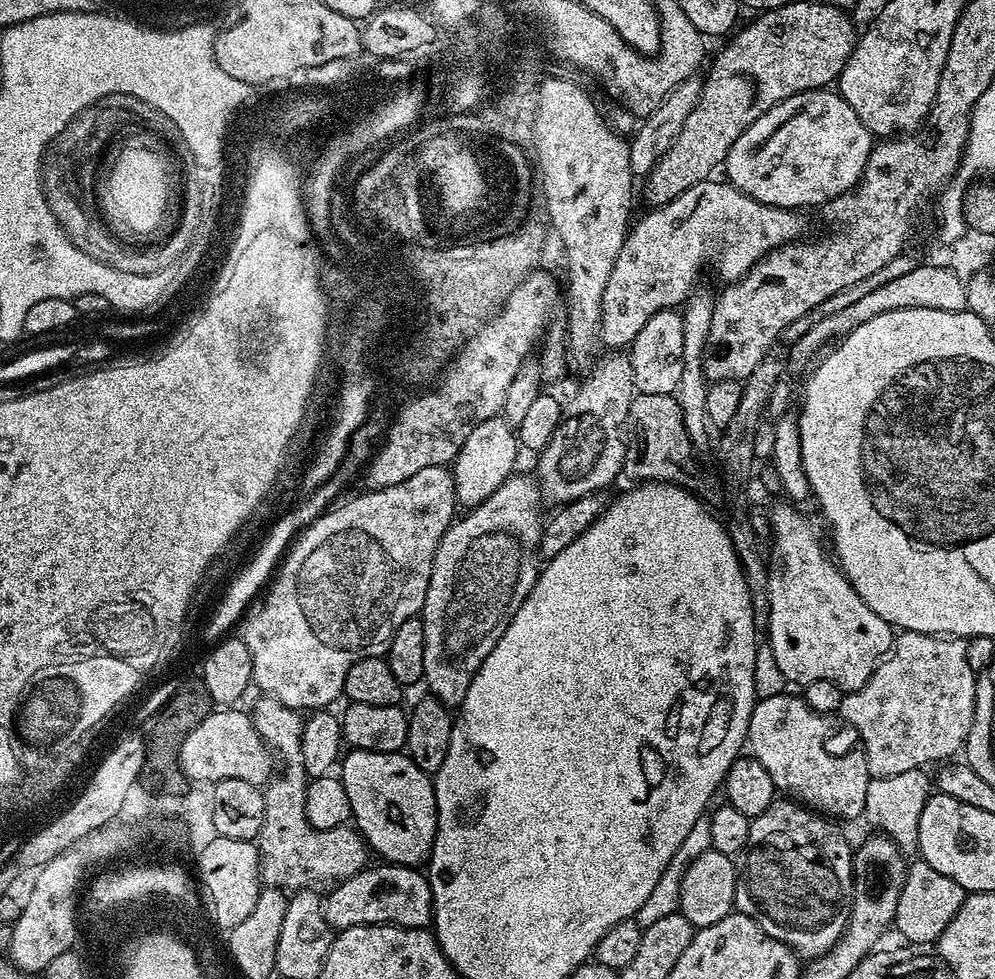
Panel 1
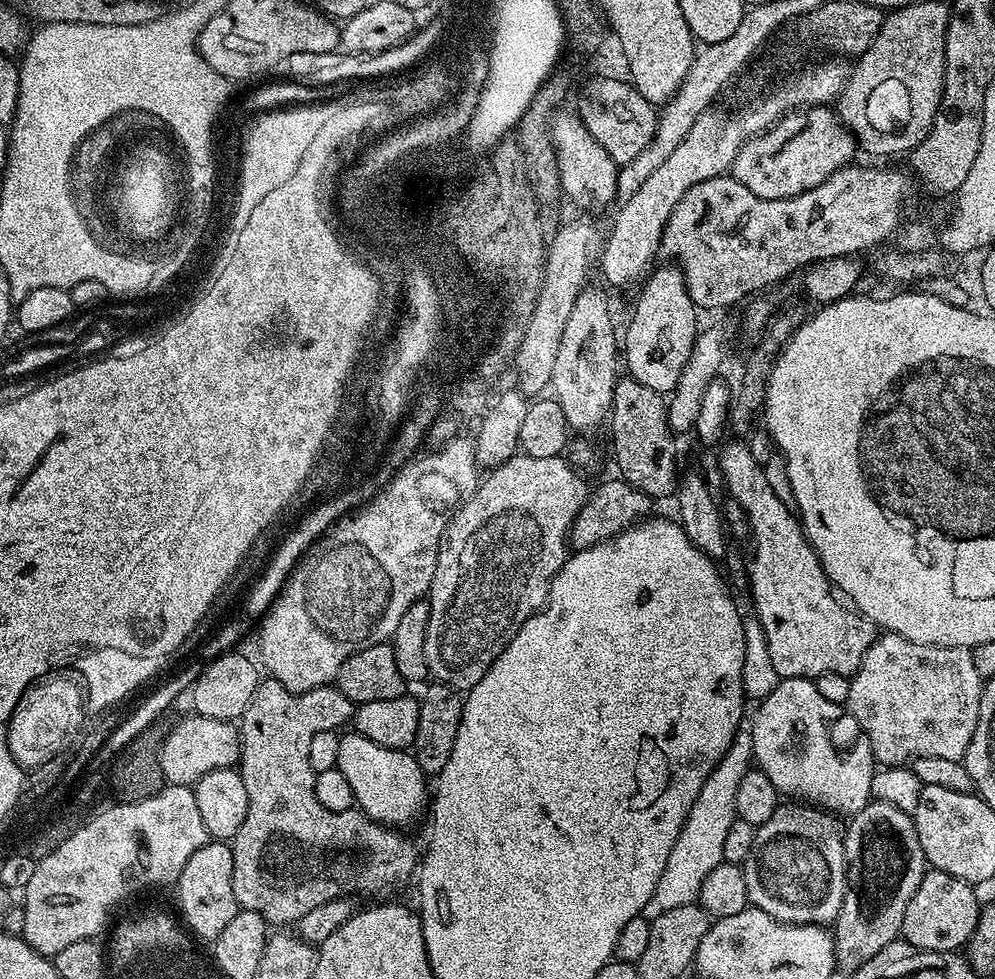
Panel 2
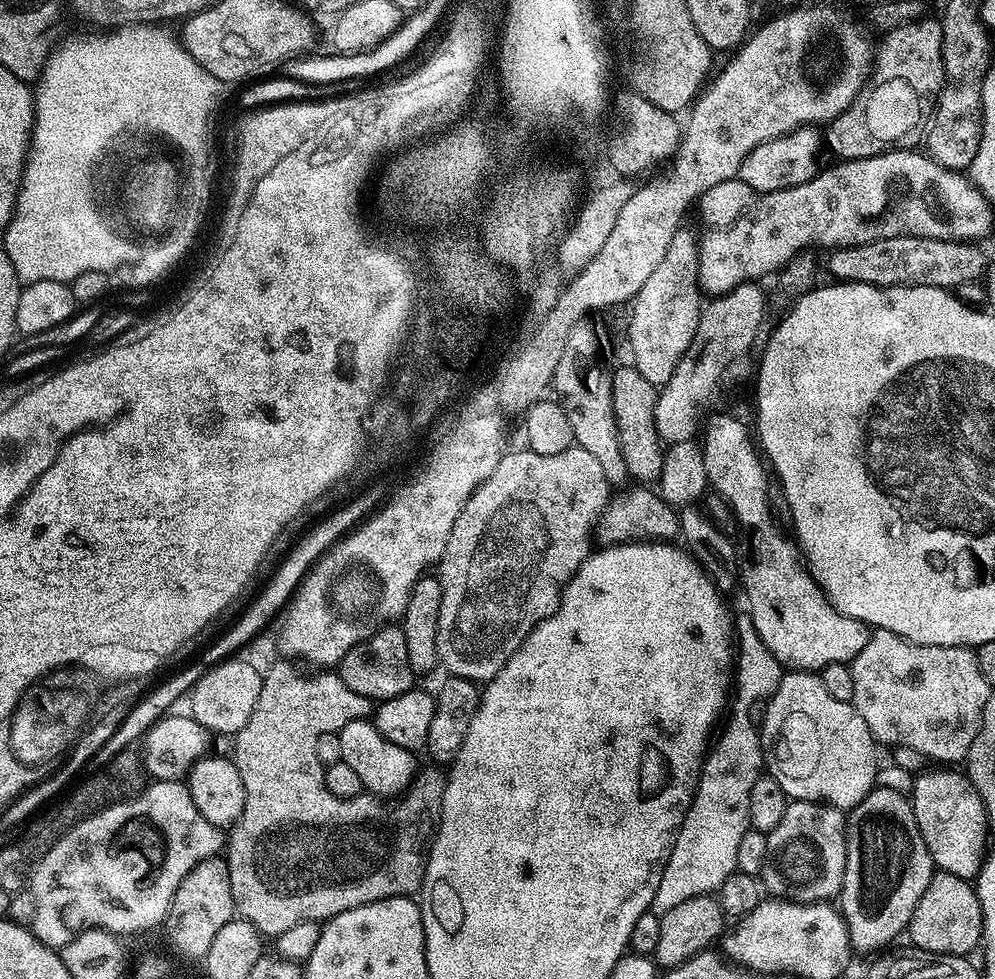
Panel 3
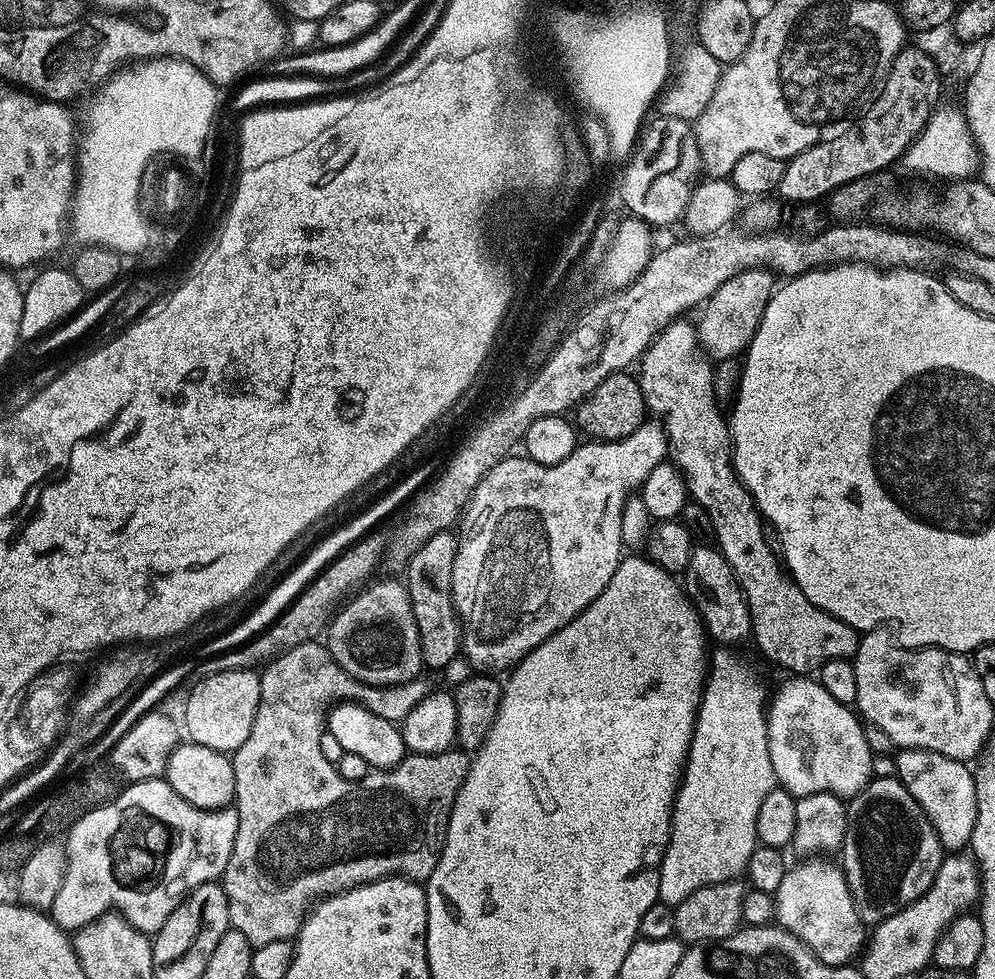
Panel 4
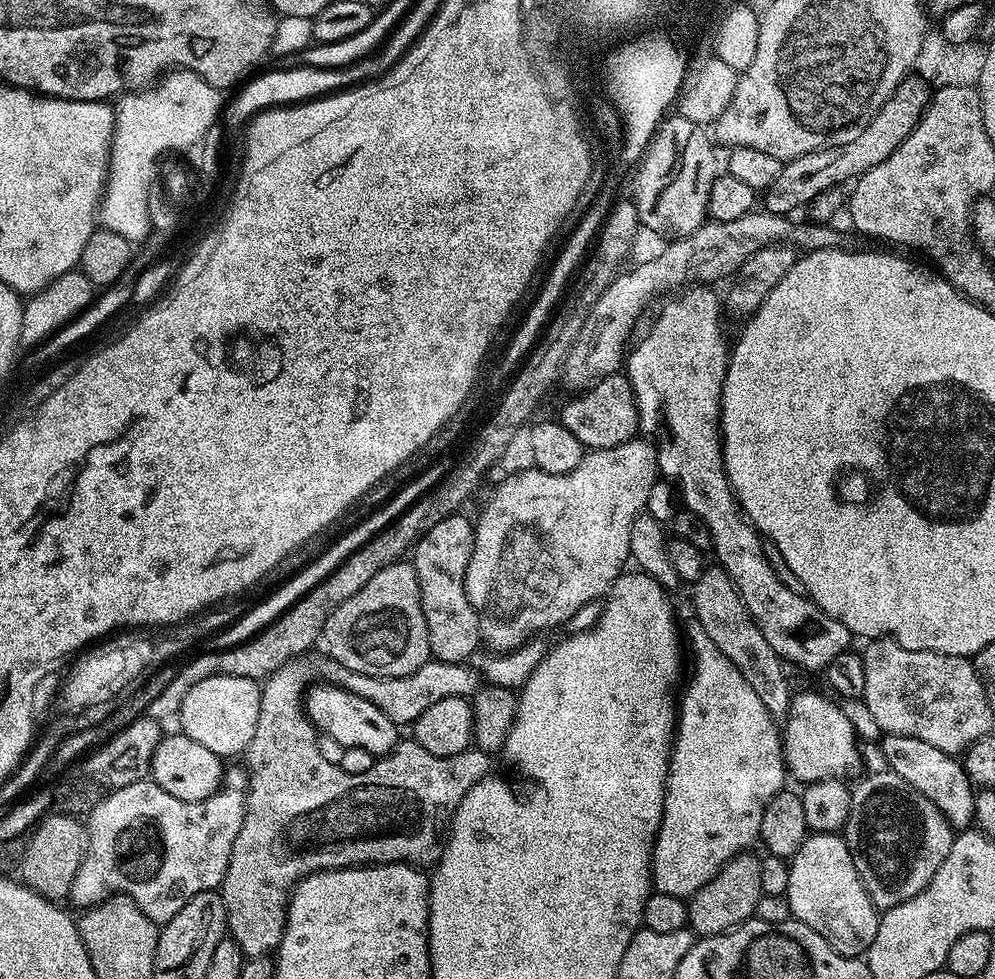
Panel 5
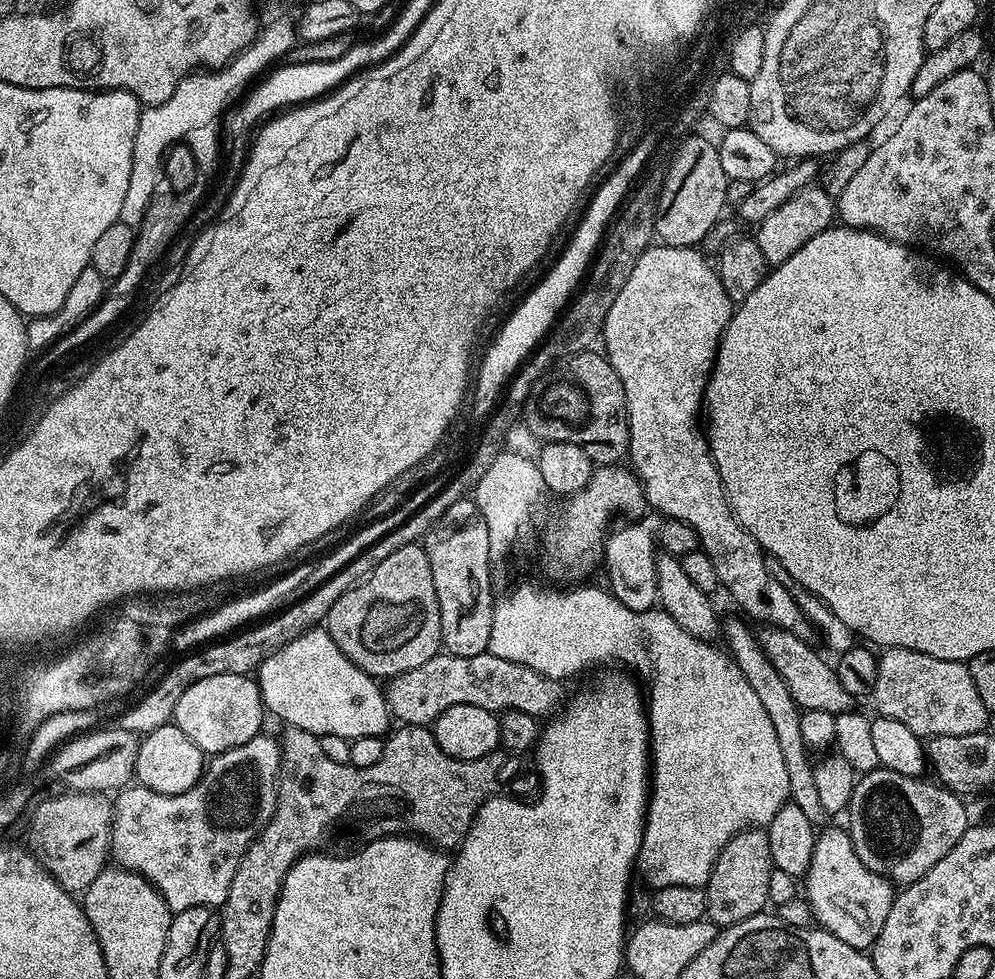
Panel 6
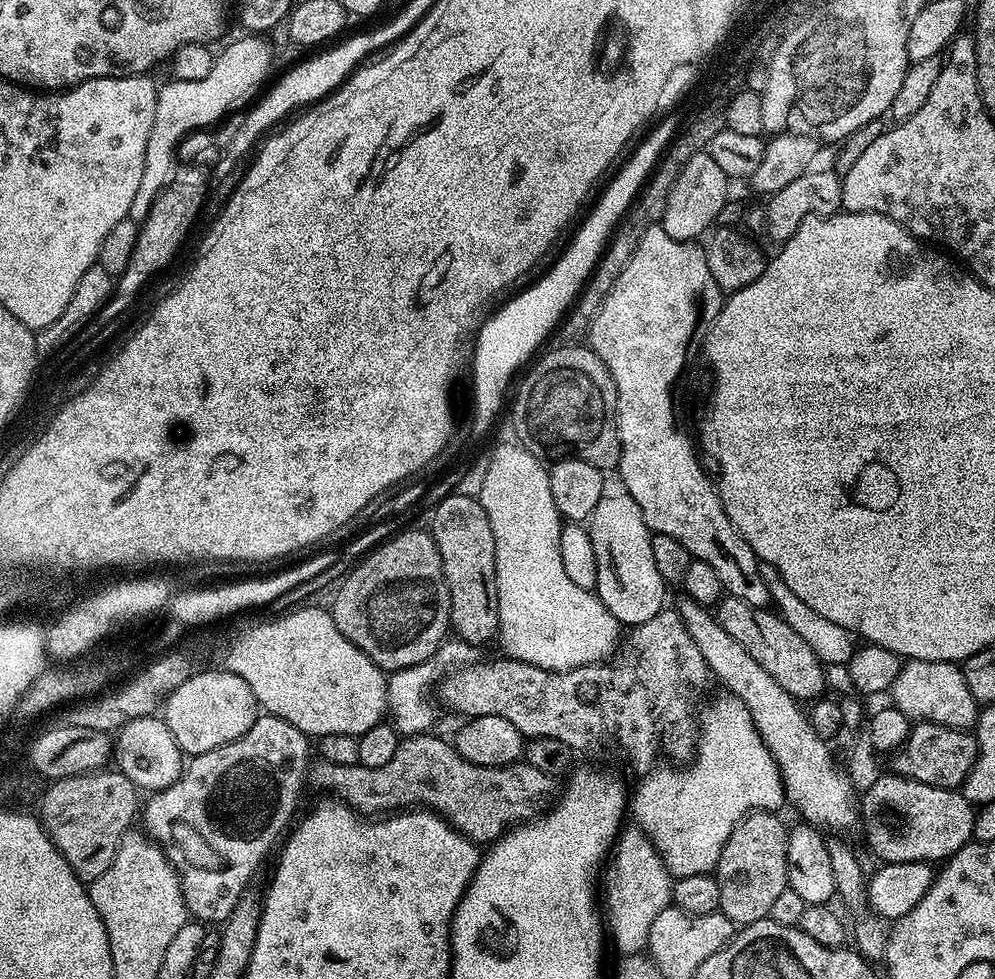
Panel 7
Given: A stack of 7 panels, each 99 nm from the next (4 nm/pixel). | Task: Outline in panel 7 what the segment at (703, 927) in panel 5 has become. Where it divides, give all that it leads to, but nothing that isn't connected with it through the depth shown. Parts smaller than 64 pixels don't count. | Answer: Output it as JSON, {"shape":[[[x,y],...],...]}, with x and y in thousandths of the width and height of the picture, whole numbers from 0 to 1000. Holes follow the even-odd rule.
{"shape":[[[767,827],[752,830],[747,838],[742,840],[742,844],[738,844],[738,848],[722,876],[718,894],[722,901],[724,932],[730,938],[734,938],[736,944],[747,946],[763,940],[771,940],[774,925],[778,925],[778,920],[786,913],[786,909],[792,906],[792,894],[790,893],[792,846],[783,838],[784,836],[781,830]]]}

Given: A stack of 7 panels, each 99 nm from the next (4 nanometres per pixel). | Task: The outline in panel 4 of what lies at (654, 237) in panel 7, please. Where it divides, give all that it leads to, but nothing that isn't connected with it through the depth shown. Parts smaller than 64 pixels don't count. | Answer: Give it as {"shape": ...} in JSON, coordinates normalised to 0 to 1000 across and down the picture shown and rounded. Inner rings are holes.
{"shape":[[[687,325],[676,327],[651,352],[641,372],[643,397],[650,420],[660,421],[655,422],[660,426],[667,425],[663,427],[671,442],[673,466],[690,490],[694,510],[710,520],[718,533],[719,555],[739,584],[739,590],[743,592],[752,613],[753,627],[756,630],[755,653],[760,653],[760,658],[768,665],[770,673],[789,682],[792,688],[812,688],[815,687],[812,686],[815,682],[816,685],[823,683],[831,674],[859,671],[862,657],[860,642],[818,619],[818,615],[814,615],[814,611],[810,611],[810,607],[806,607],[803,599],[796,593],[778,560],[776,565],[776,560],[768,549],[769,532],[760,518],[760,512],[752,504],[752,497],[745,492],[740,477],[736,474],[736,443],[733,430],[729,422],[728,425],[724,422],[724,413],[720,410],[720,392],[716,389],[717,373],[702,359],[701,336],[696,332],[694,335],[689,328]]]}

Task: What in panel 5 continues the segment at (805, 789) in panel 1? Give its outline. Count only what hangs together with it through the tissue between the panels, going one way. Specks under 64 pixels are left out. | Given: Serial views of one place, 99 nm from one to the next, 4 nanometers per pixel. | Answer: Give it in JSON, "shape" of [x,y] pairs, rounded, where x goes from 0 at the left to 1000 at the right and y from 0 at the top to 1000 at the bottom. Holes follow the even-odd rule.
{"shape":[[[801,706],[799,710],[797,710],[796,717],[793,721],[792,729],[786,735],[786,759],[788,761],[788,778],[791,784],[791,788],[794,790],[795,796],[796,793],[800,797],[805,797],[805,802],[811,803],[813,801],[817,801],[818,799],[822,799],[823,797],[848,797],[849,795],[853,795],[852,793],[856,793],[860,788],[865,788],[865,757],[862,755],[860,751],[860,747],[858,746],[858,742],[854,737],[854,733],[850,733],[850,729],[848,728],[847,722],[835,719],[832,715],[827,715],[824,711],[819,711],[816,707],[803,707]]]}

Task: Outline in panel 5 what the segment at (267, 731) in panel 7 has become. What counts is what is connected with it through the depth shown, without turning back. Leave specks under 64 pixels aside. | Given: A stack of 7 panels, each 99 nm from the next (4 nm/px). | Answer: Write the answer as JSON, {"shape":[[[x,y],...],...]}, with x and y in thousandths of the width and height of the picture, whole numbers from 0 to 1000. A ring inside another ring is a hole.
{"shape":[[[226,783],[225,796],[223,804],[221,804],[215,812],[206,817],[199,819],[187,819],[183,815],[175,815],[175,811],[167,811],[167,807],[163,807],[163,803],[159,803],[157,798],[152,795],[146,795],[135,799],[131,803],[123,803],[116,807],[110,808],[101,818],[91,830],[86,834],[86,849],[88,852],[88,869],[84,872],[84,879],[78,889],[78,893],[72,902],[72,910],[70,919],[77,923],[77,928],[83,930],[91,927],[93,923],[103,922],[108,915],[129,915],[136,920],[138,925],[145,934],[158,946],[164,946],[169,943],[171,938],[175,938],[175,934],[179,934],[179,930],[183,930],[183,925],[187,925],[187,921],[191,921],[191,917],[195,917],[204,911],[211,911],[220,908],[225,902],[225,894],[229,888],[231,880],[231,868],[235,868],[235,856],[239,856],[239,848],[243,848],[243,840],[245,839],[245,829],[249,826],[249,791],[244,783],[233,784]]]}

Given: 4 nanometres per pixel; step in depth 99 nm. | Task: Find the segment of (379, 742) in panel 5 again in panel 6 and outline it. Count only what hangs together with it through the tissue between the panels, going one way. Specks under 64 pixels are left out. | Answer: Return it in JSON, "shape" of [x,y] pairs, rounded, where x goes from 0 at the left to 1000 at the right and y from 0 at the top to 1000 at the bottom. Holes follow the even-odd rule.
{"shape":[[[322,639],[295,652],[295,656],[265,673],[259,683],[259,698],[265,722],[272,730],[274,727],[286,735],[286,741],[303,744],[317,752],[340,750],[340,754],[352,757],[377,752],[389,753],[396,740],[387,704],[378,700],[381,699],[379,692],[368,688],[359,678],[352,676],[352,672],[340,664],[336,652]]]}

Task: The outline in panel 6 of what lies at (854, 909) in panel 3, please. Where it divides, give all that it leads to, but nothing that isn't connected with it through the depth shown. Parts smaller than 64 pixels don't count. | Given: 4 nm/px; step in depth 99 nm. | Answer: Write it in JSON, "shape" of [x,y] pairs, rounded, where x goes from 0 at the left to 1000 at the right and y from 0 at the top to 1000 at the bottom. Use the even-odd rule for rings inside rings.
{"shape":[[[883,783],[861,796],[850,826],[850,849],[871,887],[897,904],[912,905],[959,868],[963,856],[975,844],[969,821],[966,814],[944,799]]]}

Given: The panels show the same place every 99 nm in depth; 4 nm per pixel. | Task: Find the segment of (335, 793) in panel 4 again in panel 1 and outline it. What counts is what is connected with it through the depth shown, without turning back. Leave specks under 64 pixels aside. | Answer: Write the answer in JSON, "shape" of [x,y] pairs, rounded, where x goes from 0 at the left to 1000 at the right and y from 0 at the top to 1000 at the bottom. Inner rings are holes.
{"shape":[[[262,710],[260,712],[261,716],[258,717],[254,723],[251,723],[251,730],[255,742],[259,746],[262,756],[265,757],[266,761],[275,769],[277,767],[276,775],[279,777],[281,775],[281,790],[279,788],[264,802],[263,808],[265,811],[265,835],[263,836],[263,848],[259,855],[259,865],[261,868],[261,897],[262,900],[270,907],[283,907],[288,909],[290,912],[296,913],[298,911],[304,911],[307,909],[318,909],[323,905],[321,903],[330,903],[329,905],[337,904],[343,899],[352,897],[356,893],[360,893],[364,888],[371,886],[372,877],[372,867],[369,862],[366,860],[366,855],[358,849],[357,845],[347,844],[344,846],[337,846],[336,848],[316,848],[316,844],[312,844],[312,840],[308,836],[308,803],[310,802],[311,794],[306,792],[306,783],[304,782],[304,746],[306,745],[306,735],[304,734],[303,728],[296,723],[287,721],[283,717],[279,717],[273,711]]]}

